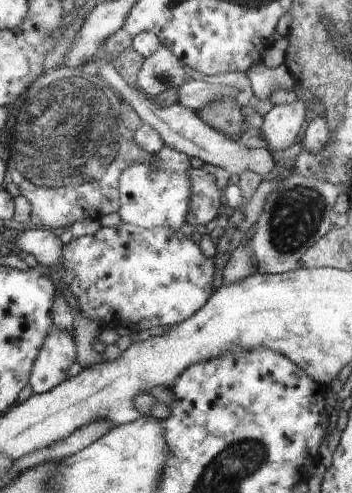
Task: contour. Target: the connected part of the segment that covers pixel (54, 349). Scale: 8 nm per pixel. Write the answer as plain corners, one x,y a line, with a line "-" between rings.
52,327
51,339
47,339
47,347
43,347
43,355
39,355
39,363
35,363
35,375
31,375
33,394
45,394
61,385
65,379
67,367
75,361
75,343
73,337
63,328

